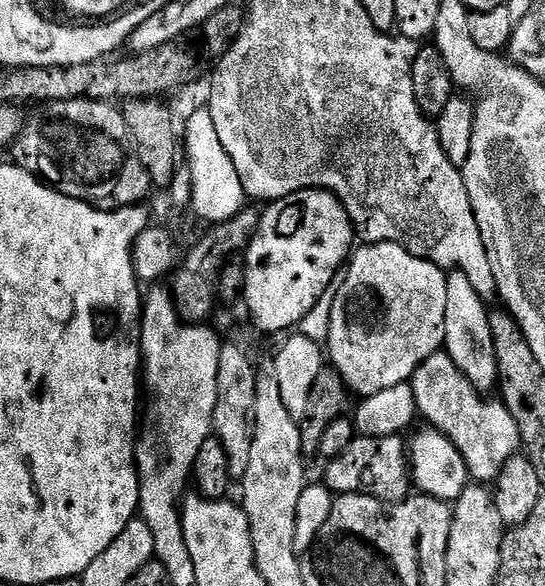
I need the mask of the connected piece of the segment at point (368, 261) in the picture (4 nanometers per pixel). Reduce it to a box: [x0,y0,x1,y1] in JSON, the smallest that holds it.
[326,242,448,399]

